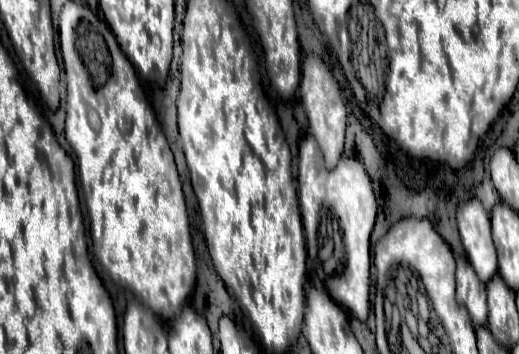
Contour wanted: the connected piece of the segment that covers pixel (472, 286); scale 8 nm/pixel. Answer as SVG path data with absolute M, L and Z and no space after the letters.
M457 256L455 280L457 280L455 282L457 302L469 310L469 316L475 326L485 326L487 324L487 290L485 290L485 284L473 272L465 256Z

